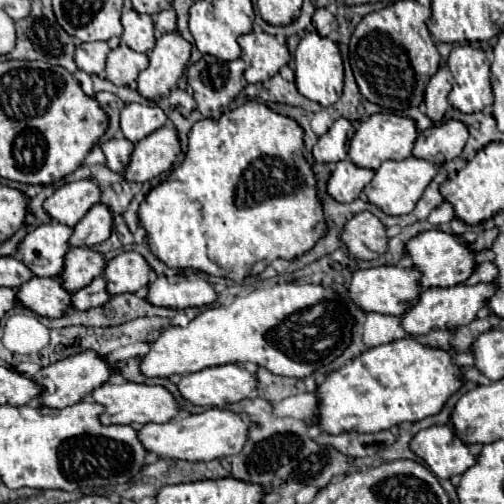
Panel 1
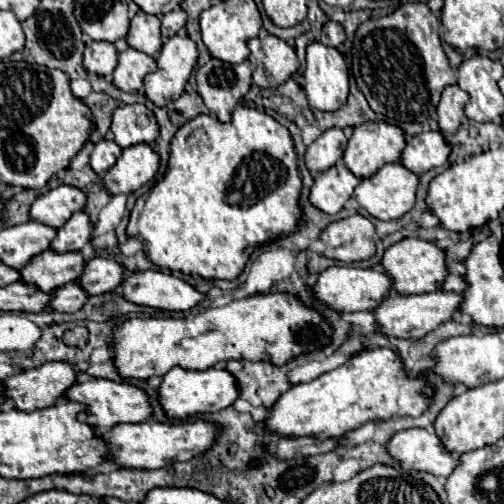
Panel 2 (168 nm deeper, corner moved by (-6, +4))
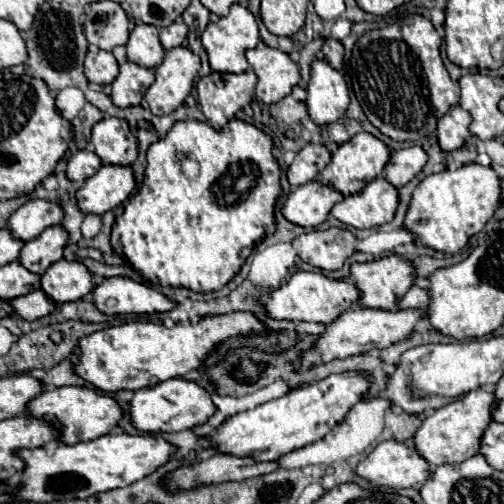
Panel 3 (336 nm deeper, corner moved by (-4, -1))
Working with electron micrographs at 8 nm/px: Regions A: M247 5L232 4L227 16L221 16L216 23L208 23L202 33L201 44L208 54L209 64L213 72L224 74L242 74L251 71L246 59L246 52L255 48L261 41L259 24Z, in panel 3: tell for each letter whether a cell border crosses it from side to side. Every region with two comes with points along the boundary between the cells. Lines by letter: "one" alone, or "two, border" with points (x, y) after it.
A: one

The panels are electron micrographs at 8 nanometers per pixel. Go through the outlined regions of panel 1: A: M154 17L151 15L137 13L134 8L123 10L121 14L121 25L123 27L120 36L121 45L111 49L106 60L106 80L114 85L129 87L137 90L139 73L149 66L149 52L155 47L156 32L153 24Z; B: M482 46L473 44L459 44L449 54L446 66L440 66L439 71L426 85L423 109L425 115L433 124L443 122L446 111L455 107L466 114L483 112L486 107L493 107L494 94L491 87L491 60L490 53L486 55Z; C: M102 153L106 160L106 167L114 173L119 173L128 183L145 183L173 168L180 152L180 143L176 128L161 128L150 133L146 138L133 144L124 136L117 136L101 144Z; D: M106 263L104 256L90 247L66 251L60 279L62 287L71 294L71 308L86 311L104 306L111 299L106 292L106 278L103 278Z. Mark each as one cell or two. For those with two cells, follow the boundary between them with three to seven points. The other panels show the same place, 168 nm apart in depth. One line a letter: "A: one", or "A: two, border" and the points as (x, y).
A: two, border (121, 43), (124, 42), (132, 49), (144, 52), (147, 55)
B: two, border (445, 67), (450, 71), (453, 83), (447, 97), (450, 106)
C: two, border (134, 144), (127, 163), (120, 171), (121, 173)
D: two, border (102, 276), (95, 276), (87, 284), (70, 293)

